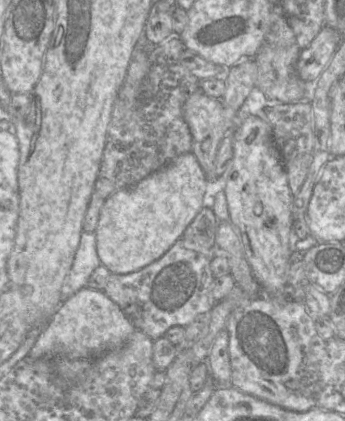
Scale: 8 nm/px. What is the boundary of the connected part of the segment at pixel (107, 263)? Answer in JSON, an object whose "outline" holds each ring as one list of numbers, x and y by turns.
{"outline":[[192,152,184,153,104,202,95,230,100,262,112,274,138,271,159,259,182,237,203,207,207,178]]}

